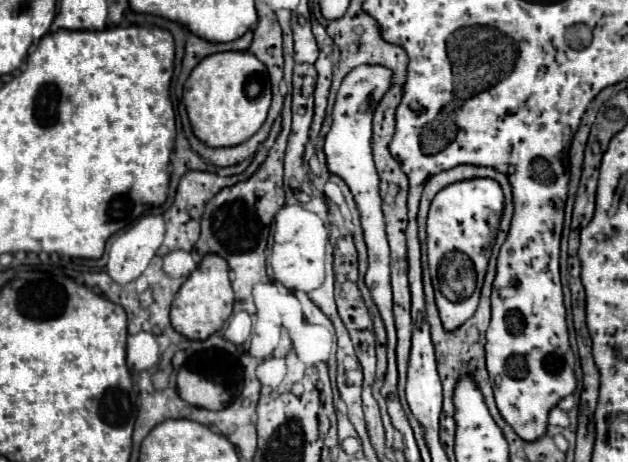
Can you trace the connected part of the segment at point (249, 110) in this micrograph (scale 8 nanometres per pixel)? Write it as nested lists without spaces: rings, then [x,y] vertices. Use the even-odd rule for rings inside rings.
[[[224,51],[204,57],[184,83],[184,105],[198,139],[210,147],[232,147],[250,139],[264,123],[272,101],[266,65],[248,51]]]

